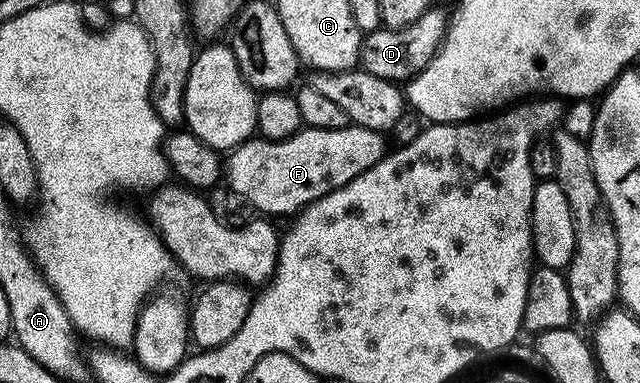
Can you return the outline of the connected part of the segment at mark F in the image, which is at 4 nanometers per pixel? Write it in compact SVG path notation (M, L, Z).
M351 122L347 123L344 128L312 128L309 126L303 126L298 129L296 134L292 134L283 140L263 140L261 138L251 138L249 140L245 140L239 148L233 149L233 151L225 157L224 180L227 180L227 182L230 183L230 188L236 195L243 196L243 198L246 199L256 211L258 211L255 213L265 214L270 218L275 218L274 216L286 216L285 218L290 218L301 212L307 204L311 204L320 198L324 198L332 190L336 190L348 182L352 182L352 178L356 178L360 174L364 174L364 170L368 170L372 166L376 166L376 162L380 162L382 157L387 155L388 147L386 148L386 138L387 137L383 135L383 133L378 132L375 129L366 129L362 125L356 125Z

